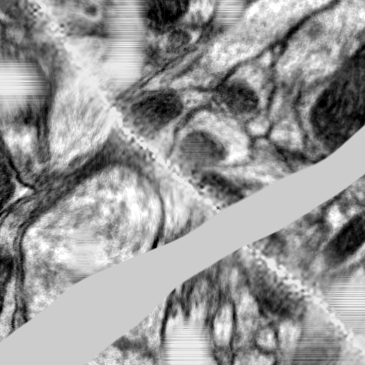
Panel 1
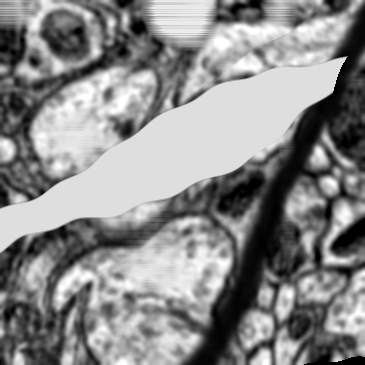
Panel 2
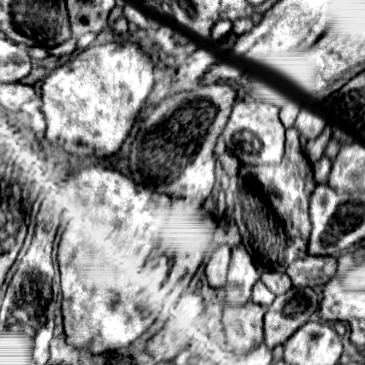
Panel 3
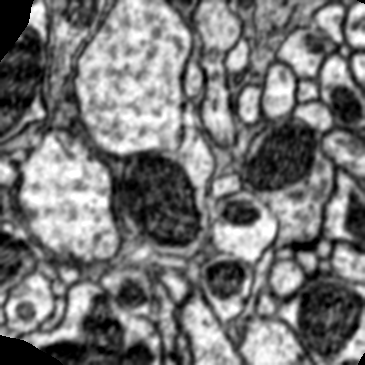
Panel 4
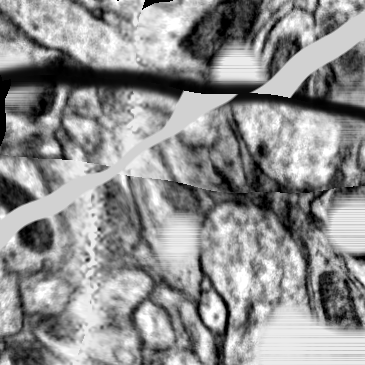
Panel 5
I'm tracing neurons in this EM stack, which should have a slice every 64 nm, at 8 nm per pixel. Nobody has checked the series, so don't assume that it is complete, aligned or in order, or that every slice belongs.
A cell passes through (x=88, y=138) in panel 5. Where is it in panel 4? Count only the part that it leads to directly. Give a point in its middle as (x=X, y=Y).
(x=285, y=278)

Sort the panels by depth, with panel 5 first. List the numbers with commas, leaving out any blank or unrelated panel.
5, 2, 1, 3, 4

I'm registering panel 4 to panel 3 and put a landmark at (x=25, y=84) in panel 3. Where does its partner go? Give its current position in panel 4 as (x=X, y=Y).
(x=3, y=183)

